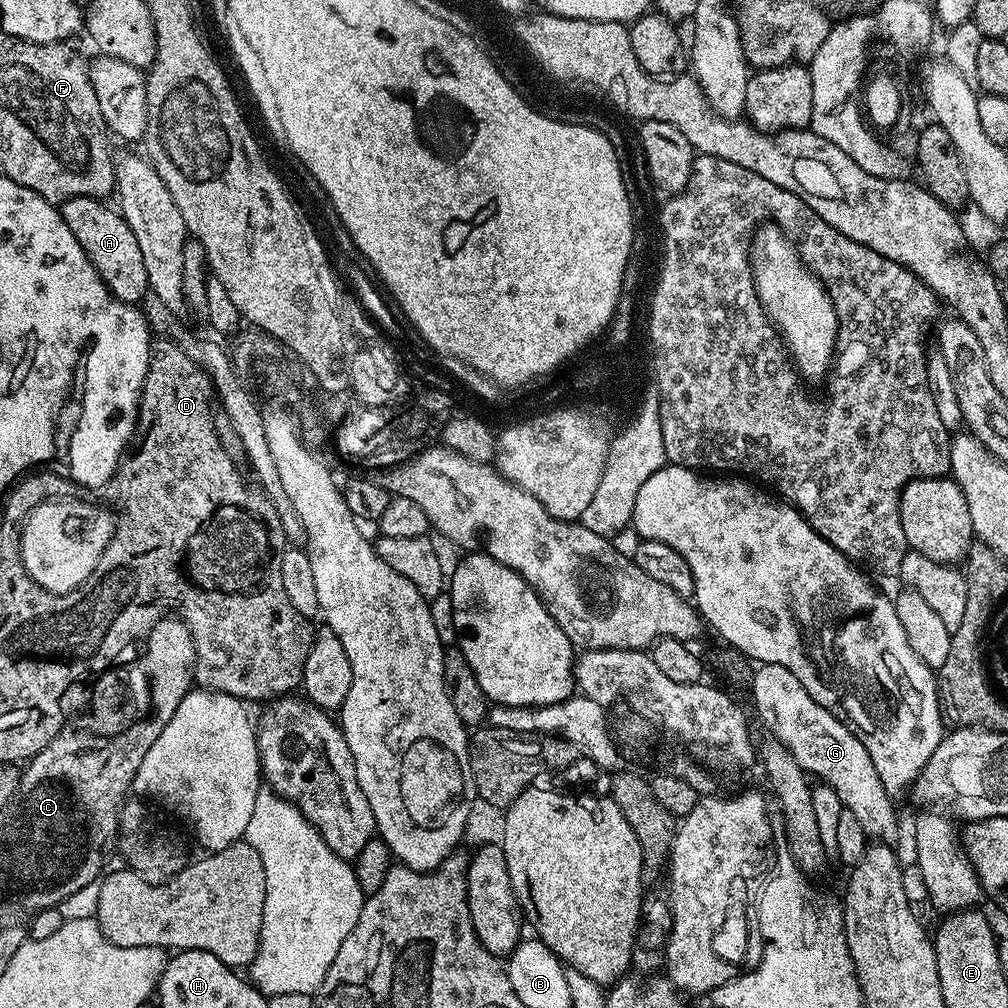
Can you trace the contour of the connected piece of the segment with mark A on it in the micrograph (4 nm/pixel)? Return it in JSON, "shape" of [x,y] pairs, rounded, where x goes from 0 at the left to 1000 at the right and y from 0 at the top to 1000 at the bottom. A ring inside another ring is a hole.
{"shape":[[[78,194],[72,198],[64,198],[59,203],[65,224],[69,224],[69,232],[77,236],[77,244],[85,248],[85,256],[97,268],[101,280],[111,291],[124,298],[126,302],[138,303],[139,297],[148,293],[145,264],[141,261],[141,248],[133,236],[133,228],[125,224],[123,215],[114,205],[111,206],[102,197],[93,194]]]}

